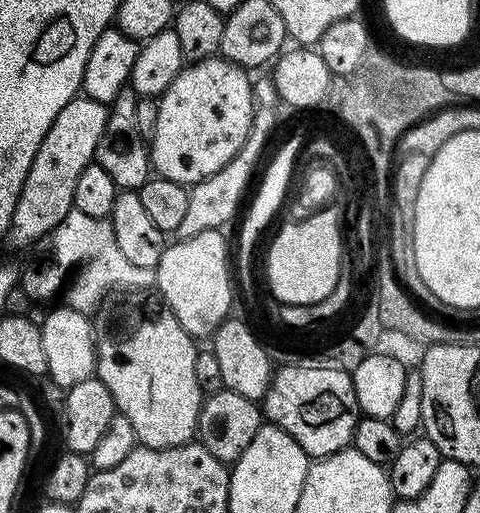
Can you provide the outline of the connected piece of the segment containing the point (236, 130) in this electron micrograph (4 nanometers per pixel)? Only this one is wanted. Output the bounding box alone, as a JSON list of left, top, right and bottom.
[149,58,257,186]

